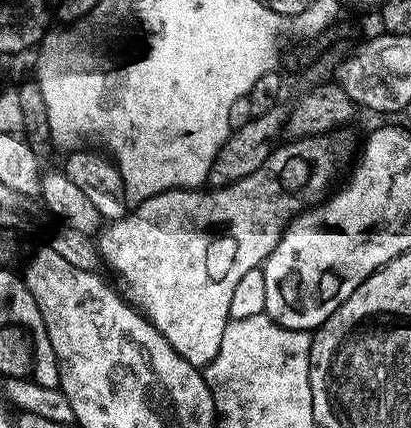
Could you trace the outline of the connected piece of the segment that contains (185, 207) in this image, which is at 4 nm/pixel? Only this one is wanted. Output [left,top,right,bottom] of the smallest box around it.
[97,134,351,370]

